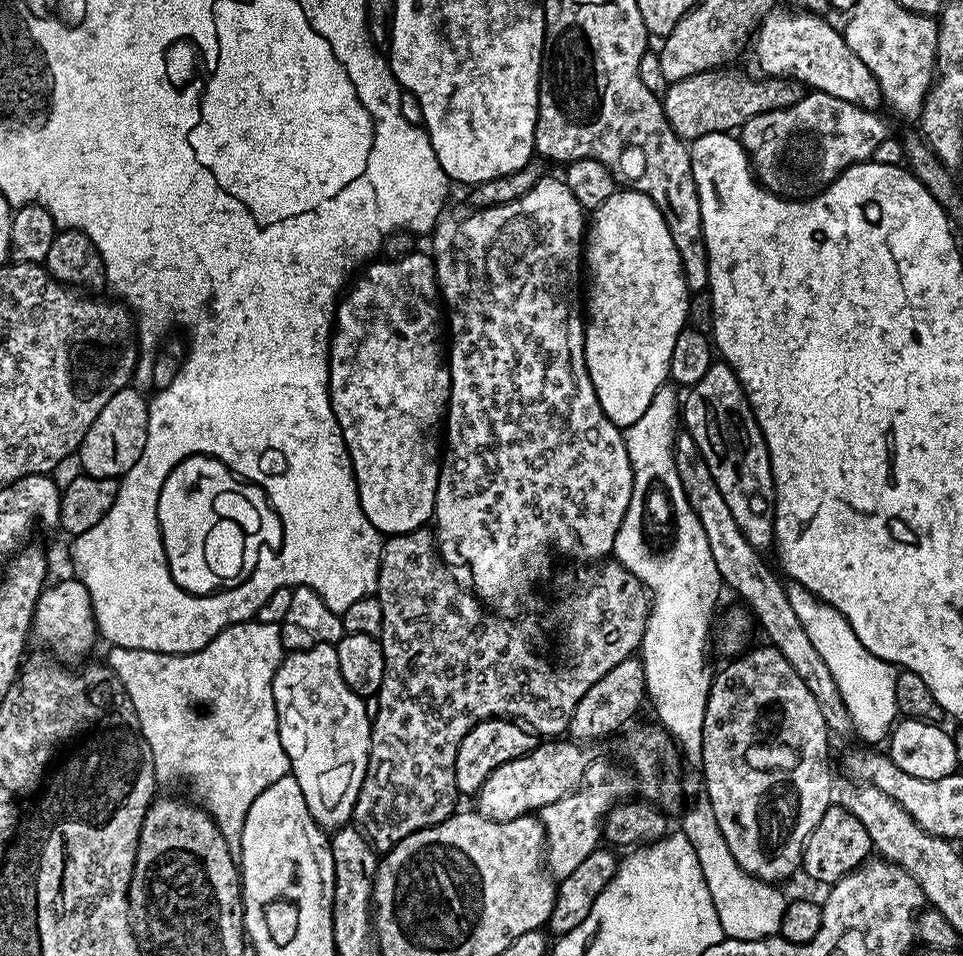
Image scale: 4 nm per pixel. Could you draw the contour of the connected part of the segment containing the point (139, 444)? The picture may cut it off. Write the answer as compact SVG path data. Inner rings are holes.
M129 386L118 390L106 406L102 406L98 418L94 418L94 426L86 430L86 438L78 449L80 464L85 473L98 478L123 478L138 462L142 450L146 446L148 433L148 406L149 401L144 400L140 392L135 392L135 387Z

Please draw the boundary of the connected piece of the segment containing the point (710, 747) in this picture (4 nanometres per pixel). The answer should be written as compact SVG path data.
M763 646L745 651L735 658L727 661L721 672L717 671L712 677L712 688L708 691L708 701L706 702L706 722L702 726L702 788L705 788L706 799L714 810L714 818L718 822L718 830L722 830L722 838L726 838L726 846L730 846L730 854L734 854L734 862L742 866L752 876L757 876L759 880L769 882L781 882L787 876L792 876L801 867L804 858L804 843L810 838L814 826L822 822L822 814L833 807L834 788L832 792L832 768L828 765L828 739L830 733L826 726L826 718L822 718L822 710L818 706L818 698L810 694L810 686L802 682L798 676L798 670L782 658L782 654L777 648Z

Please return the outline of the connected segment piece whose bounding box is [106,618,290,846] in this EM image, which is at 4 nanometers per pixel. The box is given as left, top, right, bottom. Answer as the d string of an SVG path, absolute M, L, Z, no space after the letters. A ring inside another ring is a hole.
M254 618L244 620L241 624L232 624L228 628L223 628L202 650L187 652L181 656L155 652L154 650L134 650L133 648L115 646L109 647L107 650L109 651L108 657L106 657L108 667L122 682L122 686L126 686L126 694L130 694L130 702L134 702L134 714L138 714L140 729L152 751L157 781L164 785L172 784L175 780L185 780L192 787L193 794L197 796L193 797L199 801L204 811L218 826L224 841L230 846L239 845L242 826L246 822L246 814L250 814L250 806L254 806L254 798L258 798L258 794L262 794L262 790L266 790L266 786L274 786L274 782L285 779L290 772L288 755L286 750L282 750L282 738L278 734L278 714L274 706L274 690L272 689L274 674L278 670L280 661L286 655L280 637L280 626L278 624L263 624Z

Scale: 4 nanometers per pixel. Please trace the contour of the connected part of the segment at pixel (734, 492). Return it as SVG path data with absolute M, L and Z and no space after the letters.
M713 362L706 374L702 374L698 383L691 385L687 392L688 397L683 397L682 400L683 427L692 435L694 442L698 442L698 450L702 450L706 466L710 466L710 474L714 474L714 482L718 482L718 490L722 490L722 498L726 498L726 506L730 506L734 522L738 522L738 530L746 534L750 546L761 550L771 549L774 544L772 531L776 521L776 486L772 482L772 467L764 436L752 408L748 405L735 370L729 364Z

